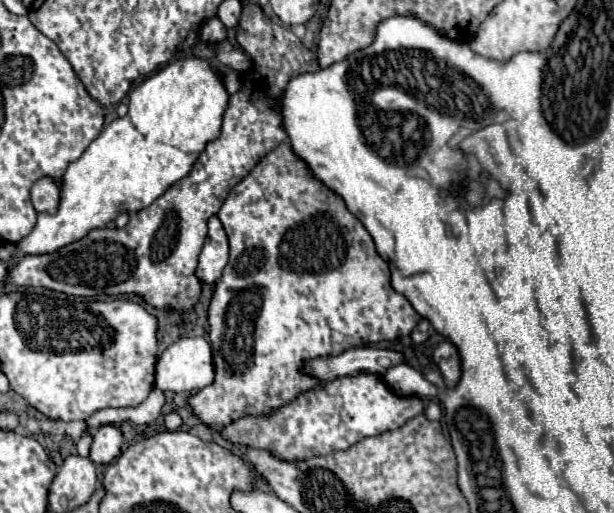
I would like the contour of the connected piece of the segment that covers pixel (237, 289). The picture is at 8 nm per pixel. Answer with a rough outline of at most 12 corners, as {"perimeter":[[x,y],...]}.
{"perimeter":[[287,142],[217,216],[209,428],[421,320]]}

